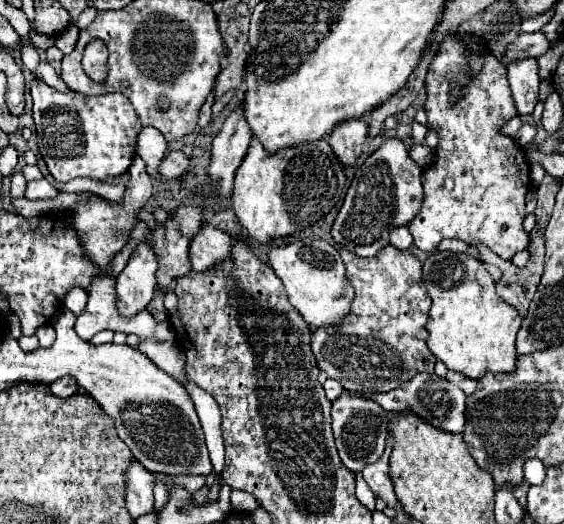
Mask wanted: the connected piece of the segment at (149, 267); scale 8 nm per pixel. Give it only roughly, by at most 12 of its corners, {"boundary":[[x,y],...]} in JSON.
{"boundary":[[138,246],[116,278],[122,318],[146,310],[156,290],[156,256]]}

